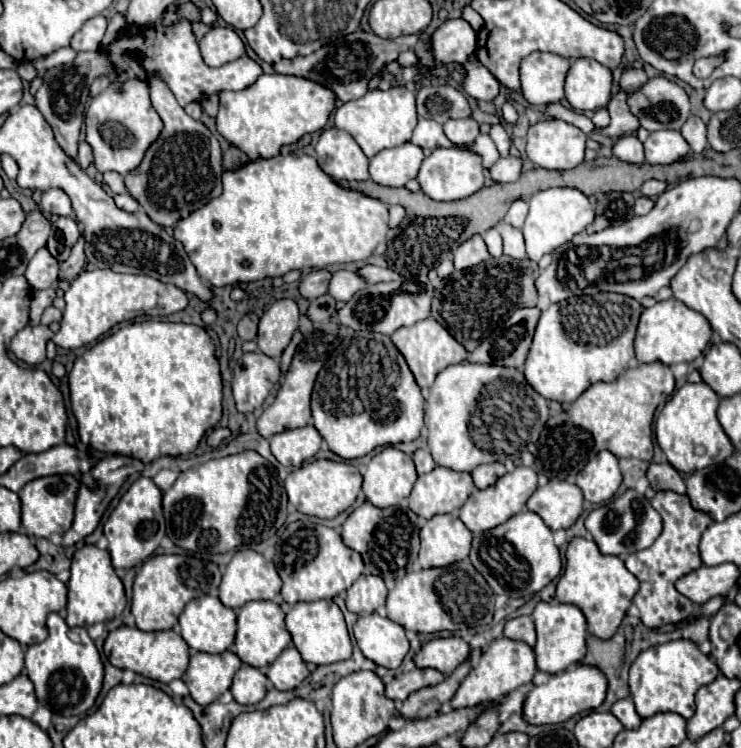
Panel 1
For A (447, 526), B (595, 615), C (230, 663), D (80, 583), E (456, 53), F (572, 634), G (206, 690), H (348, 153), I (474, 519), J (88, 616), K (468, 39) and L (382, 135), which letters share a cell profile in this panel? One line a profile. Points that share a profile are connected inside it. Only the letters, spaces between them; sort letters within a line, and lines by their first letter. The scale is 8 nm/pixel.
A
B
C G
D J
E K
F
H
I
L

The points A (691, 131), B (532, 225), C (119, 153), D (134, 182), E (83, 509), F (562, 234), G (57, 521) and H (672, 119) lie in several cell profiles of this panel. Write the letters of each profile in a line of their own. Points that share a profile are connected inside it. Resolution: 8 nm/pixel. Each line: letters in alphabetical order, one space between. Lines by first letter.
A
B F
C
D
E
G
H

